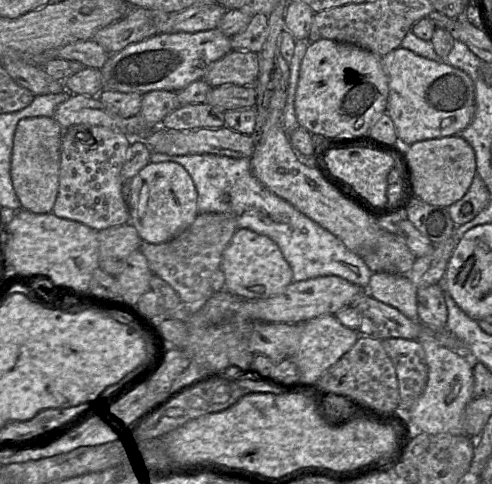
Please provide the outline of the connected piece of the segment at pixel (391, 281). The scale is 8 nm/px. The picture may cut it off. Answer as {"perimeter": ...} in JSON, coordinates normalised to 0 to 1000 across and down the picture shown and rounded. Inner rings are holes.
{"perimeter":[[[762,562],[744,597],[760,618],[805,636],[839,663],[854,663],[848,645],[848,593],[823,568]]]}

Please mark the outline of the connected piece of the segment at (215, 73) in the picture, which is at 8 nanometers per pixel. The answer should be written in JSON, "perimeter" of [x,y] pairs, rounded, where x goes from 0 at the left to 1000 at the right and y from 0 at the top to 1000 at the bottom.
{"perimeter":[[[470,105],[433,128],[411,163],[431,182],[457,176],[510,178],[526,153],[524,110]]]}

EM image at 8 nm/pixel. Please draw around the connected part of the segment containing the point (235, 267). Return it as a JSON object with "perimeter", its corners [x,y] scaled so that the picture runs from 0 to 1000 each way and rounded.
{"perimeter":[[[484,471],[472,488],[451,525],[447,556],[457,568],[457,599],[504,620],[549,616],[596,583],[593,558],[563,504],[500,471]]]}

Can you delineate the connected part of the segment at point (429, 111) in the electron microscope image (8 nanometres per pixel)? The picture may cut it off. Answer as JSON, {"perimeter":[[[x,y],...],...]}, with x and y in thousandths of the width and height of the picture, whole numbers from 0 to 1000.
{"perimeter":[[[817,97],[776,116],[774,134],[789,165],[785,233],[801,254],[809,295],[831,302],[868,287],[927,279],[959,250],[965,178],[943,147]]]}

